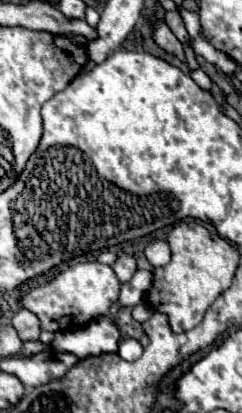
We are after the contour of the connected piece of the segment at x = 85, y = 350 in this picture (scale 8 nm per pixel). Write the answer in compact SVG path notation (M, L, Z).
M113 313L93 319L85 327L57 331L51 347L55 351L67 351L85 359L89 355L117 353L121 339L121 327L115 323Z

